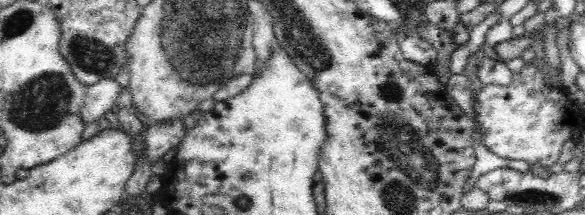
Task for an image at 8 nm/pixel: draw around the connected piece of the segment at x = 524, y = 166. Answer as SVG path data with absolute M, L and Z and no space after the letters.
M473 109L471 120L476 122L471 132L471 145L476 153L476 162L472 167L472 174L469 178L470 182L466 183L462 188L463 193L472 187L480 176L484 176L484 174L488 174L488 172L492 172L492 170L497 168L512 168L524 173L530 172L528 162L502 158L484 146L484 143L482 143L481 124L478 118L476 118L476 109Z

